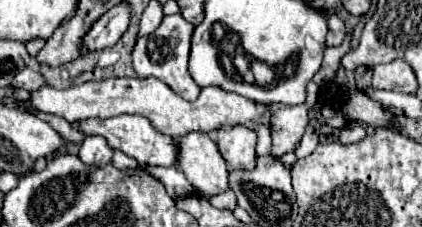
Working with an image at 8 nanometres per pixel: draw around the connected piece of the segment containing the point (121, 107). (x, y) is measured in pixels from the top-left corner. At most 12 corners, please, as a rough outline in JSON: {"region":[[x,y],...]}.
{"region":[[158,78],[32,92],[68,122],[146,116],[168,136],[252,126],[270,106],[218,86],[194,102]]}

